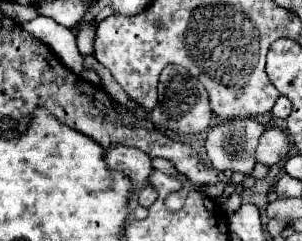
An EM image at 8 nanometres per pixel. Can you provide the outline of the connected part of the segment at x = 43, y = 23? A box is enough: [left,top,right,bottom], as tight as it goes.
[21,17,85,73]

